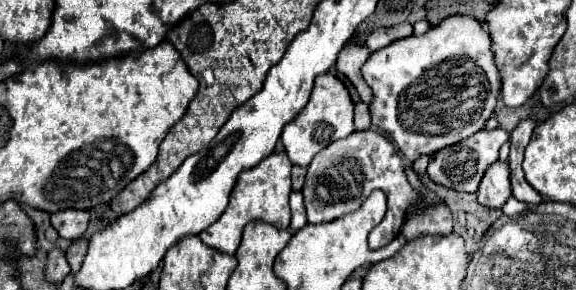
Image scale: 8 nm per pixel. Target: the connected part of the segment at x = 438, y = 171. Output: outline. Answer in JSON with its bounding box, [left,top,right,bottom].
[427,128,507,192]

